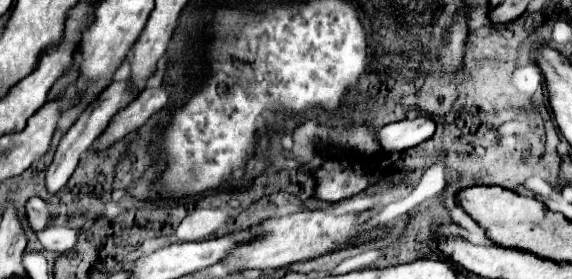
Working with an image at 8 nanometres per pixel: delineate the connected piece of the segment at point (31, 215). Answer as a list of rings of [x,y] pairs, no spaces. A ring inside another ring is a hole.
[[[30,198],[26,202],[26,218],[30,222],[30,228],[34,232],[38,230],[44,230],[48,224],[50,224],[50,210],[48,210],[48,204],[42,200],[42,198]]]

